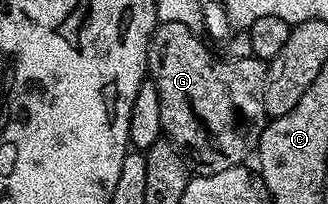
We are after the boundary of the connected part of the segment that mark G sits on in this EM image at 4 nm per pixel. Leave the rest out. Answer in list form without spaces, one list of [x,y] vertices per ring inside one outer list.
[[[170,21],[169,23],[157,22],[152,40],[148,46],[148,75],[150,82],[158,89],[158,97],[162,101],[162,132],[171,142],[177,147],[183,149],[189,156],[197,155],[202,162],[205,163],[205,168],[212,171],[221,171],[222,169],[230,169],[231,167],[239,167],[245,162],[244,159],[248,154],[255,152],[260,146],[260,135],[264,132],[266,126],[266,112],[264,109],[264,83],[268,80],[268,69],[263,59],[255,57],[250,59],[215,59],[212,56],[212,51],[206,44],[200,40],[201,36],[190,30],[186,25],[182,25],[178,21]]]

